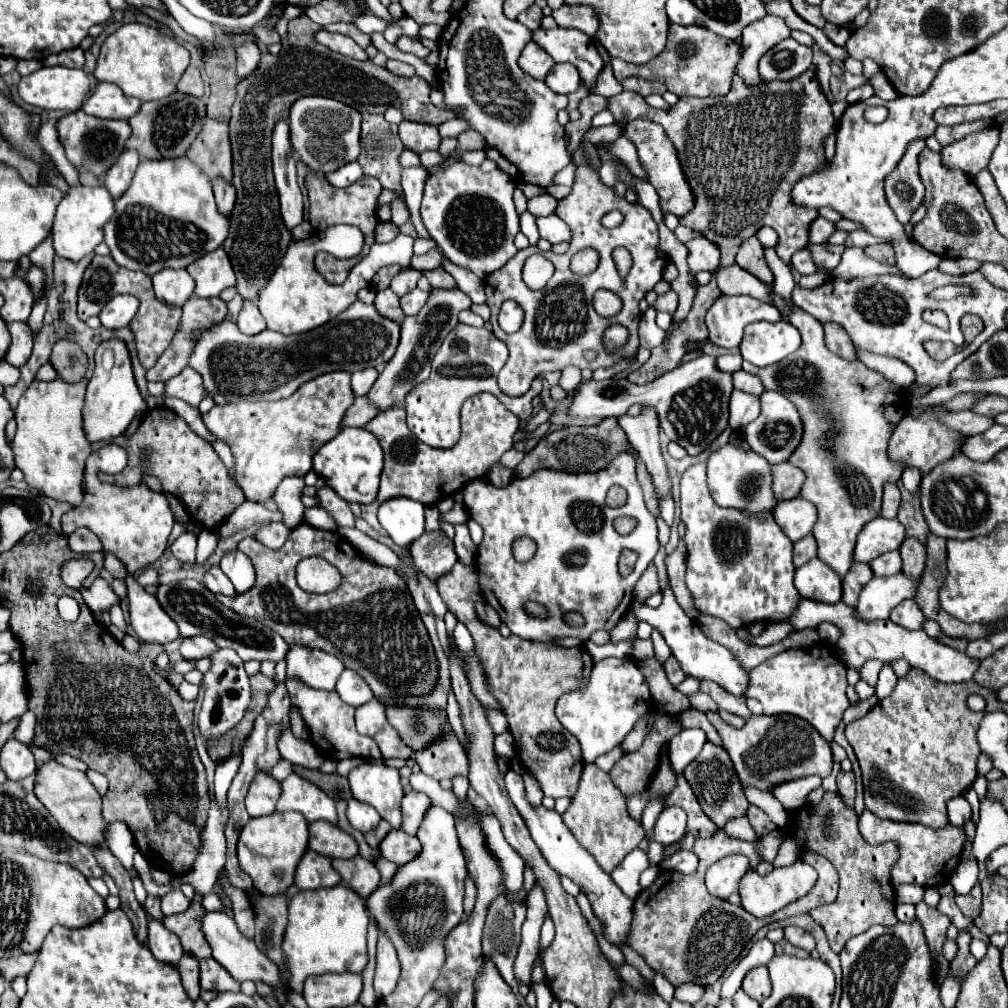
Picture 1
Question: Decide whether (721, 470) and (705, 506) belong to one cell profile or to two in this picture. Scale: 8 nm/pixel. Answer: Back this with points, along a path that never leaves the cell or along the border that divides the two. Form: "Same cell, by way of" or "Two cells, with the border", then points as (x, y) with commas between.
Two cells, with the border (707, 463), (708, 488), (716, 504), (726, 508), (749, 510), (750, 512), (772, 511)

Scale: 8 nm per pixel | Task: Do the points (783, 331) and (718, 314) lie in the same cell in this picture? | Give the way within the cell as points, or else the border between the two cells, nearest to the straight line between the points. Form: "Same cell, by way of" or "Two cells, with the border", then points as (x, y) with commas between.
Two cells, with the border (737, 349), (742, 341), (744, 328), (748, 324), (759, 321), (776, 323), (785, 319)

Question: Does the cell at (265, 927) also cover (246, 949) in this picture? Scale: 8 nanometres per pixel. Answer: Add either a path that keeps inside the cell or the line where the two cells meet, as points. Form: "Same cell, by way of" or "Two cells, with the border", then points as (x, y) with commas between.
Two cells, with the border (253, 939), (258, 950), (268, 956), (268, 958), (271, 958), (280, 967), (282, 980), (286, 983)

